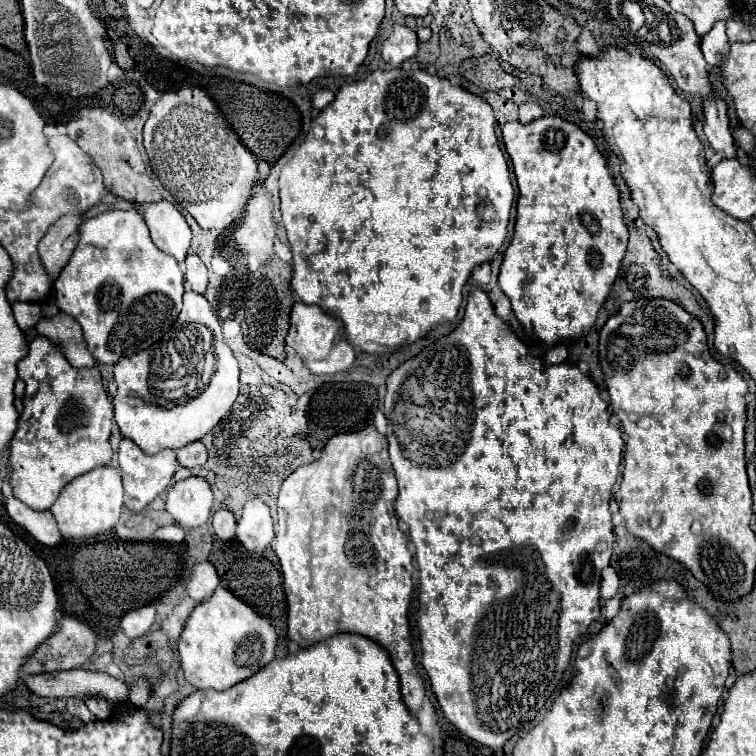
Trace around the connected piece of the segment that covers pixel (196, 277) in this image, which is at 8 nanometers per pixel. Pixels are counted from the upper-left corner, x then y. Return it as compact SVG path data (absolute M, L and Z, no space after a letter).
M188 254L186 262L184 262L184 276L188 286L198 292L204 294L206 286L208 286L208 268L204 266L204 262L196 256L196 254Z

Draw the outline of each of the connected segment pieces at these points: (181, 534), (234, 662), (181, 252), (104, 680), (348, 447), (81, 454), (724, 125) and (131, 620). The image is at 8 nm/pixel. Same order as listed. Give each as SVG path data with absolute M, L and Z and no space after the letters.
M178 524L158 528L158 530L156 530L156 536L158 536L160 540L172 540L172 542L184 542L184 540L186 540L186 532L184 532Z
M218 586L208 600L192 610L180 634L178 652L184 676L192 686L200 690L228 690L272 662L276 644L278 634L274 626L226 588Z
M166 200L156 204L138 204L138 212L142 212L154 244L162 252L172 254L178 262L184 262L192 240L192 230L182 212Z
M82 668L68 672L46 672L22 676L26 688L36 696L60 698L60 696L98 696L110 702L124 702L128 698L128 686L108 674L88 672Z
M374 426L362 428L358 432L350 432L350 434L336 434L326 442L326 446L322 450L322 458L318 458L316 462L312 462L308 466L300 466L284 480L284 484L280 488L280 496L278 496L278 534L274 538L274 552L278 554L280 564L282 564L284 590L286 590L286 598L288 598L288 638L298 642L302 648L308 648L320 640L334 636L336 632L356 632L356 634L362 634L362 636L382 644L388 650L392 664L400 676L402 700L416 714L422 706L422 700L424 700L424 684L422 684L422 678L420 678L416 664L414 664L414 652L412 652L412 644L410 644L410 626L408 626L408 608L410 608L412 586L414 586L412 584L414 566L412 566L412 554L408 550L408 538L398 528L398 516L394 510L396 496L398 496L398 482L396 482L396 476L394 476L394 470L392 470L392 464L388 458L386 438L380 436Z
M46 338L30 342L28 354L18 362L18 376L26 382L26 392L18 432L10 442L10 486L12 494L32 510L50 510L68 482L110 464L108 438L114 410L98 368L72 368L60 348Z
M716 90L716 100L704 104L704 134L714 150L722 150L726 158L736 158L734 140L728 126L728 102Z
M150 604L150 606L142 606L142 608L136 608L134 612L128 612L122 620L122 628L126 632L126 636L130 640L142 636L144 632L150 630L150 626L154 624L154 618L156 618L156 608Z

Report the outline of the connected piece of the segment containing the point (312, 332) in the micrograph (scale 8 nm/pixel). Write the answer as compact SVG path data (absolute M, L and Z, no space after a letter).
M296 302L292 306L286 346L290 346L314 374L336 374L346 370L354 362L354 348L344 338L340 320L322 312L320 306L308 306L304 302Z

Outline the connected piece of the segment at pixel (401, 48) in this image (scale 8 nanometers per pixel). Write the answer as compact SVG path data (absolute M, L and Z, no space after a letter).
M392 26L392 34L382 42L382 58L390 66L400 66L418 52L416 32L408 26Z

